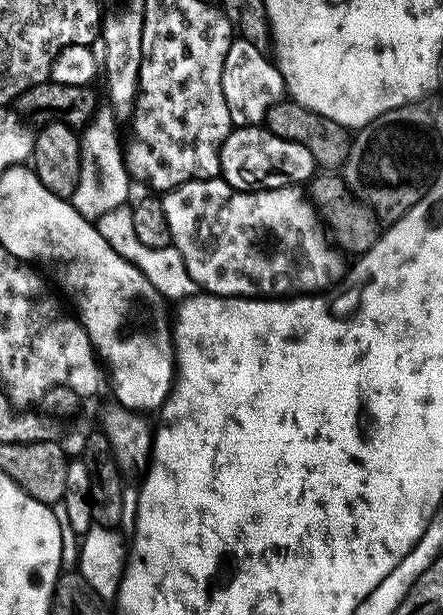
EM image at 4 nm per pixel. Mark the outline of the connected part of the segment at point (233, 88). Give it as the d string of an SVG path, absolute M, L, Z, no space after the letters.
M236 38L228 46L228 58L224 58L224 102L228 102L230 123L235 128L253 128L266 119L268 110L276 106L287 95L286 83L278 65L263 49L252 46L252 42Z

